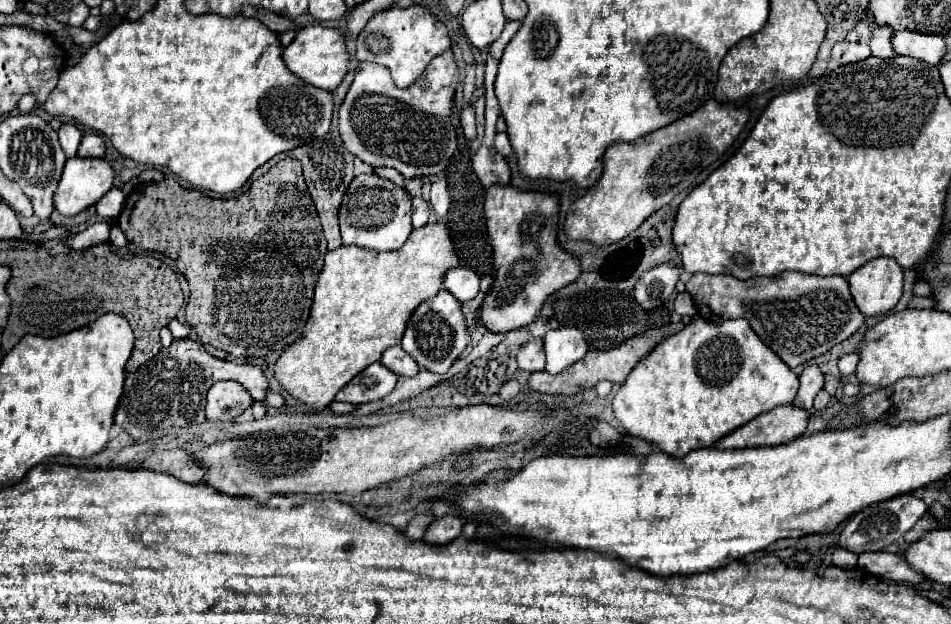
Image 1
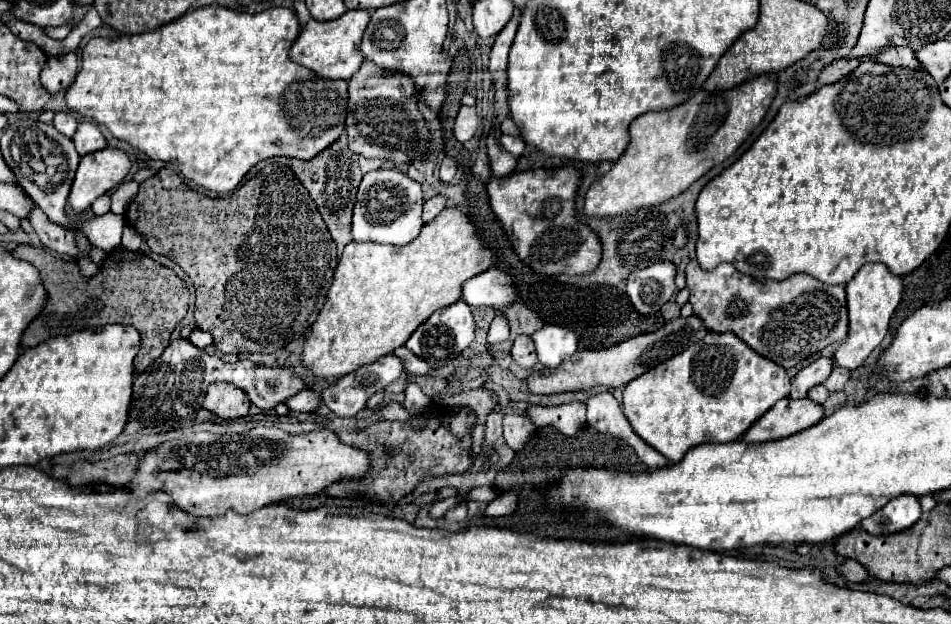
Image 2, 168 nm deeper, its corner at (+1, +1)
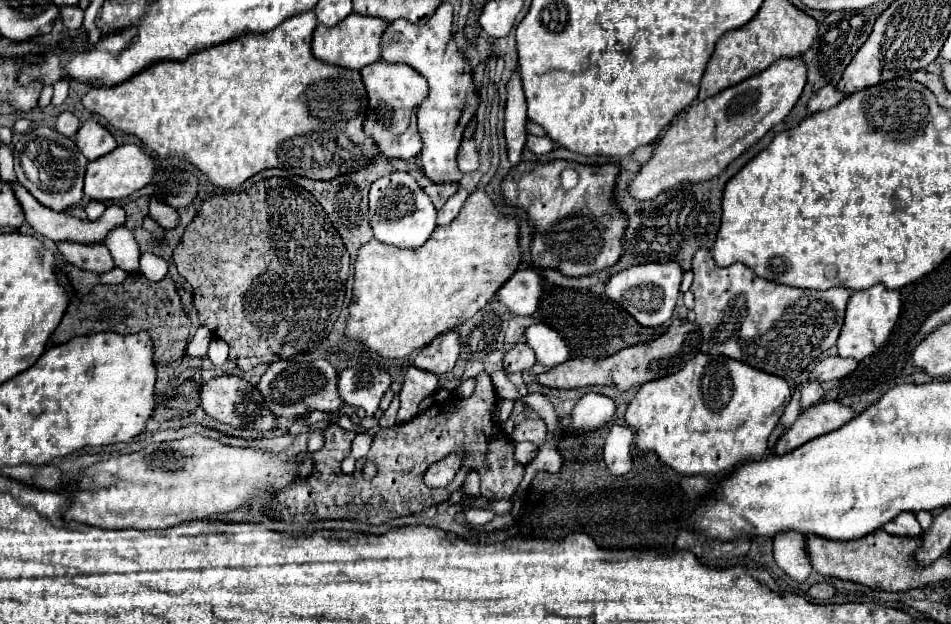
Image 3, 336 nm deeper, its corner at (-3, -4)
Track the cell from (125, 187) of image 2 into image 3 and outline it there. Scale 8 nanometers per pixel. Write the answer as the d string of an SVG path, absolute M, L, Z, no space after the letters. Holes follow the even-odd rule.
M13 182L13 184L15 184L15 192L17 192L17 196L19 196L19 202L23 204L23 212L25 212L27 222L33 226L33 230L35 230L37 234L41 234L41 236L45 236L45 238L49 238L49 240L53 240L53 242L101 244L113 228L123 226L125 220L127 220L125 210L123 210L121 206L117 206L117 204L109 206L109 208L103 212L103 216L101 216L99 220L95 220L95 222L91 222L91 220L83 220L83 218L77 218L77 216L69 214L69 212L53 212L51 208L45 208L43 204L39 204L39 202L37 202L37 200L35 200L25 188L19 188L19 182Z

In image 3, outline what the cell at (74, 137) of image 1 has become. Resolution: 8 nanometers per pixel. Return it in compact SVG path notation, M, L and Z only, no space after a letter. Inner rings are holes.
M63 112L57 116L57 132L61 132L67 138L73 138L77 134L79 126L81 126L81 122L71 112Z

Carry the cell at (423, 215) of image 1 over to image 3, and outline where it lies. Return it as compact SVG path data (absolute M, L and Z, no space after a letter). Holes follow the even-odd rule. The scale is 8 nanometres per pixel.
M459 188L459 192L453 194L453 196L445 202L445 206L439 210L439 214L437 214L437 226L447 226L451 220L455 220L457 214L459 214L459 210L463 208L467 196L469 196L469 192L467 192L465 188Z

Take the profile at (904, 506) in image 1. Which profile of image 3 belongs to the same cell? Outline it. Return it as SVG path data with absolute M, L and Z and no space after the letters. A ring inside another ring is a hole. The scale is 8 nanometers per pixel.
M903 512L899 514L895 520L887 522L883 526L885 532L889 534L895 534L895 536L907 536L907 538L915 538L915 536L921 536L921 526L917 522L915 516L911 516L911 512Z

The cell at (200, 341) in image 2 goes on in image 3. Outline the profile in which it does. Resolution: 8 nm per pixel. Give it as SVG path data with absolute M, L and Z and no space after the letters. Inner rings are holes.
M213 338L211 344L209 344L207 356L209 356L209 360L211 360L213 364L223 364L223 362L227 360L227 352L229 352L229 346L227 346L223 340Z

